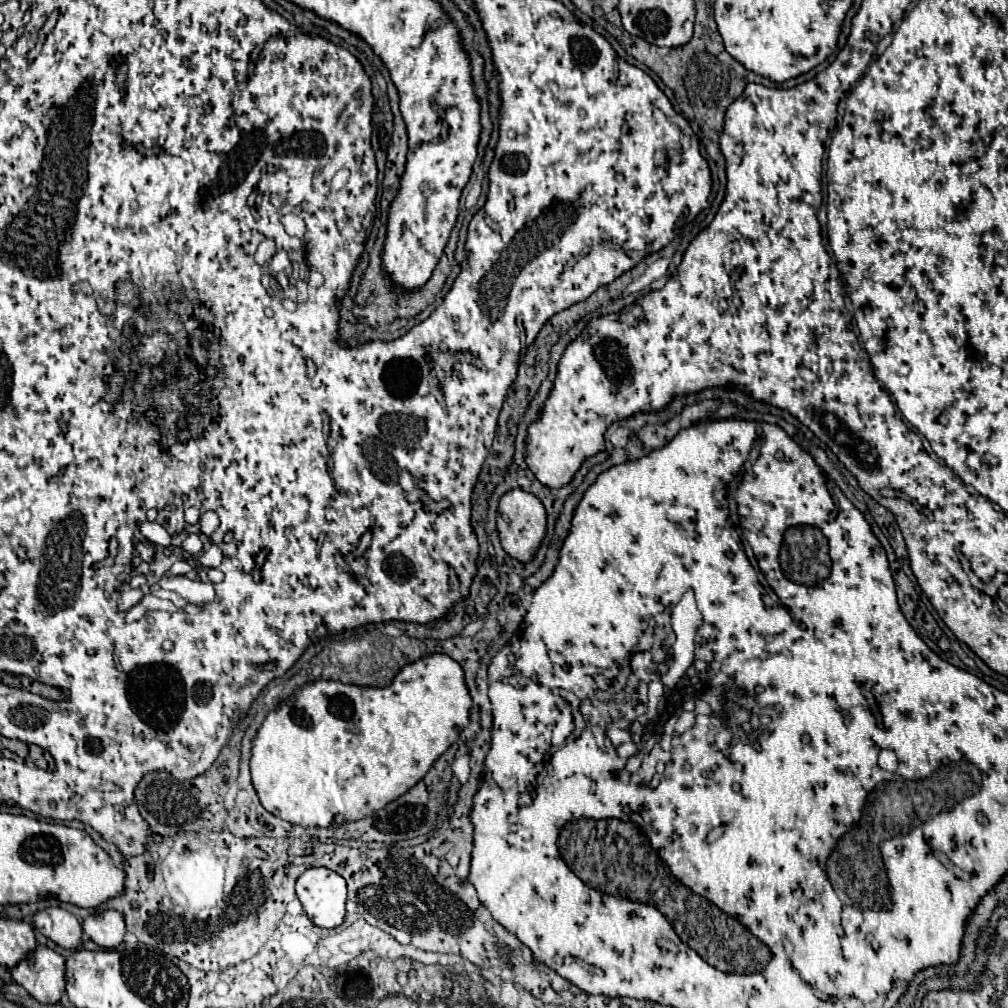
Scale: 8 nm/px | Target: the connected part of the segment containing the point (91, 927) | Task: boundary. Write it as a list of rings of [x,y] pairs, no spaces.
[[[104,910],[100,914],[92,914],[82,922],[84,934],[104,948],[116,948],[122,944],[126,934],[126,922],[122,912]]]

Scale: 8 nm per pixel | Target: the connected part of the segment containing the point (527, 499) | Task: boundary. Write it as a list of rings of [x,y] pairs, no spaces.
[[[520,488],[510,490],[500,500],[496,522],[498,522],[498,532],[500,532],[502,548],[512,558],[516,558],[520,562],[530,562],[534,558],[536,550],[540,548],[542,538],[546,536],[546,510],[544,510],[542,502],[534,494],[524,492]]]

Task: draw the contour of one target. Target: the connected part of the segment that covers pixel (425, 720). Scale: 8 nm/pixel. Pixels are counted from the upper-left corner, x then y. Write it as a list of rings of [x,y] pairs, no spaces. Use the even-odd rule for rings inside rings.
[[[446,654],[424,656],[404,666],[390,686],[360,688],[334,680],[316,680],[296,690],[280,708],[262,722],[252,742],[252,784],[262,806],[274,816],[298,826],[342,826],[382,810],[388,802],[406,794],[434,760],[442,756],[470,722],[472,698],[464,682],[462,666]]]

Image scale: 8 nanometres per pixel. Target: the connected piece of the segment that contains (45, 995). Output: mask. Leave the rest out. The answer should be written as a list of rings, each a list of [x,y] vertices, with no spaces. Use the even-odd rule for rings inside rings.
[[[38,946],[26,960],[12,968],[12,978],[24,986],[38,1002],[56,1004],[66,992],[66,966],[64,956],[56,954],[52,948]]]

